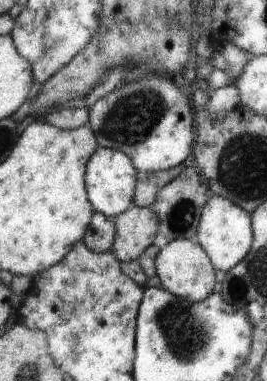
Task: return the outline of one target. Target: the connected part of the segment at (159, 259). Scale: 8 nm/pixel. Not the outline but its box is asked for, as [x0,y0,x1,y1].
[156,238,215,302]

